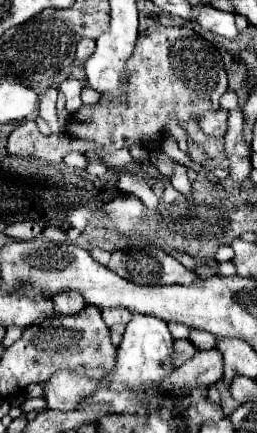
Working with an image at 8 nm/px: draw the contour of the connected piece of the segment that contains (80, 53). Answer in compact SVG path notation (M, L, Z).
M82 38L77 43L76 48L76 57L81 63L85 63L89 57L91 57L91 53L95 51L95 40Z

